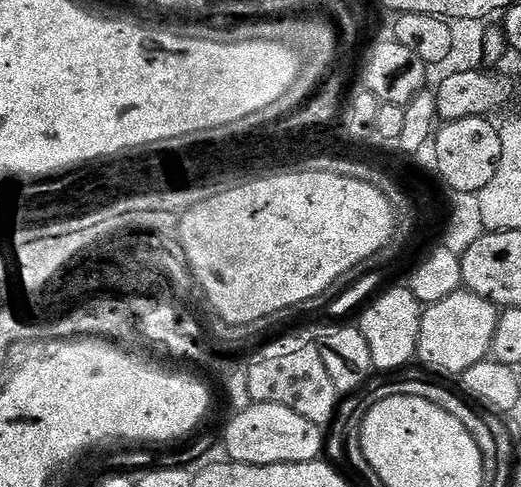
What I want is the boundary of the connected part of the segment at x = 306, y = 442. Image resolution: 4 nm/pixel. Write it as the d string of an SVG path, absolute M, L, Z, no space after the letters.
M254 403L242 412L235 412L232 417L224 434L231 462L244 465L299 465L305 461L317 461L323 456L323 426L308 423L304 415L296 415L296 411L288 411L288 407Z

